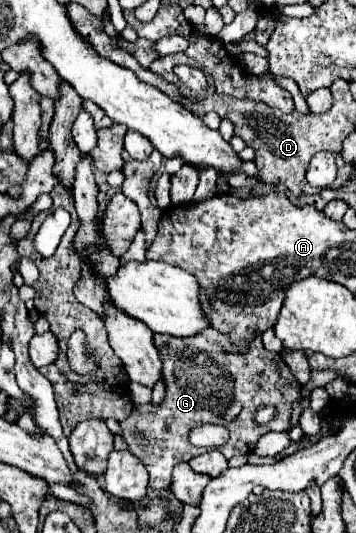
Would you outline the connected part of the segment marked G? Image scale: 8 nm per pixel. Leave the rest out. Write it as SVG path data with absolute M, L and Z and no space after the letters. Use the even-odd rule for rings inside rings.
M209 327L209 329L205 329L205 331L201 331L201 333L197 333L197 335L193 335L193 337L185 337L185 339L177 339L177 337L169 337L169 335L161 335L161 333L157 333L155 335L155 347L157 347L157 351L159 351L159 355L161 355L161 361L163 361L163 381L165 381L165 401L161 403L161 409L157 409L157 407L153 407L153 405L135 405L133 407L133 413L131 413L131 417L127 417L125 421L121 421L121 429L123 429L123 437L127 439L127 441L133 441L133 437L135 437L135 433L141 433L143 437L147 437L147 443L143 445L143 447L129 447L129 451L133 451L141 461L143 461L143 465L147 467L147 473L149 473L149 483L151 483L151 487L153 489L169 489L169 483L171 483L171 473L173 473L173 467L177 465L177 463L187 463L189 459L193 459L197 453L199 453L199 449L197 447L193 447L191 443L189 443L189 431L191 429L195 429L197 425L205 425L205 423L219 423L219 419L213 415L215 411L223 411L223 409L227 409L231 403L241 403L243 405L243 411L239 413L239 417L235 419L235 421L231 421L231 423L225 423L225 425L229 425L229 441L219 449L227 459L231 459L233 455L247 455L247 453L251 453L253 451L253 447L255 447L255 443L259 441L259 437L263 437L265 433L269 433L269 431L285 431L285 429L289 429L289 421L291 421L291 405L293 405L293 401L297 401L299 399L299 395L301 395L301 385L297 383L297 379L293 377L293 373L289 371L289 367L287 367L287 363L283 361L283 357L279 355L279 353L271 353L271 351L265 351L263 349L263 343L261 343L261 337L255 337L253 341L251 341L251 347L249 347L249 351L247 353L237 353L237 351L233 351L233 347L231 347L231 343L229 343L229 339L225 337L225 335L221 335L219 331L215 331L213 327ZM261 405L273 405L275 409L277 409L277 415L275 415L275 419L273 421L269 421L267 425L255 425L255 421L253 421L253 415L255 415L255 411L257 411L257 407L261 407Z

